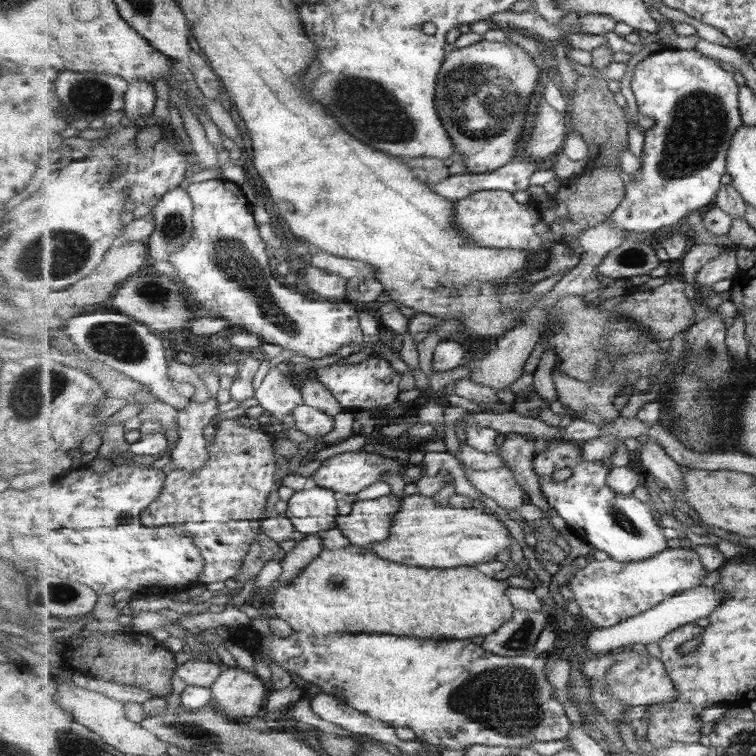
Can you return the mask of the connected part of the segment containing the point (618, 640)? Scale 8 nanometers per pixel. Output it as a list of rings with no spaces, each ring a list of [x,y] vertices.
[[[718,584],[707,588],[707,586],[699,586],[695,589],[680,593],[678,596],[669,598],[655,609],[643,612],[617,626],[609,628],[599,628],[593,630],[585,639],[585,646],[590,651],[599,654],[601,652],[611,652],[613,648],[629,648],[632,644],[649,644],[649,642],[658,643],[665,635],[673,632],[673,630],[683,626],[693,626],[695,620],[699,618],[709,618],[722,602],[726,602],[724,593],[718,588]]]

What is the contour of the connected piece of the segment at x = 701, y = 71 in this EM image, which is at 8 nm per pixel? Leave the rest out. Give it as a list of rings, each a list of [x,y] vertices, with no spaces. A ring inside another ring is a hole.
[[[663,48],[651,53],[634,68],[630,88],[635,95],[639,116],[655,118],[653,128],[644,131],[641,163],[643,168],[633,174],[627,194],[621,206],[606,222],[611,222],[619,230],[654,231],[663,226],[673,226],[685,221],[693,210],[705,211],[713,205],[721,188],[723,177],[728,173],[727,155],[733,141],[733,134],[744,125],[740,111],[739,89],[733,73],[723,70],[717,60],[707,58],[695,48],[676,50]]]

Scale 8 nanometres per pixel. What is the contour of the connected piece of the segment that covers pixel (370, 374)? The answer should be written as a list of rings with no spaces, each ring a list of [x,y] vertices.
[[[371,353],[366,359],[356,364],[333,363],[319,367],[315,373],[317,378],[327,386],[335,398],[343,405],[343,408],[351,410],[368,410],[372,414],[380,414],[389,405],[392,405],[395,398],[399,396],[399,382],[401,373],[391,367],[389,361],[382,358],[379,353]]]

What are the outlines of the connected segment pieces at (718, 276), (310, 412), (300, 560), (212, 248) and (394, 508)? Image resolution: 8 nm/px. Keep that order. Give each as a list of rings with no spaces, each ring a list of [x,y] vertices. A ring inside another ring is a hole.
[[[731,247],[725,255],[715,258],[712,262],[705,264],[695,279],[695,283],[703,288],[713,288],[713,284],[723,282],[723,280],[732,280],[740,271],[737,266],[737,258],[735,258],[736,247]]]
[[[301,404],[301,406],[297,406],[297,408],[291,412],[294,418],[295,426],[298,430],[303,432],[305,435],[316,438],[319,440],[320,445],[320,439],[323,438],[323,436],[327,436],[327,434],[331,434],[333,432],[333,428],[335,428],[334,423],[334,416],[331,416],[330,414],[327,414],[323,412],[322,410],[319,410],[318,408],[315,408],[314,406],[309,406],[307,404]]]
[[[307,534],[305,538],[295,546],[283,558],[283,574],[279,578],[280,584],[293,583],[301,569],[315,560],[325,549],[322,534]]]
[[[223,178],[195,182],[188,185],[188,191],[194,200],[195,233],[183,245],[182,250],[168,256],[169,263],[176,271],[176,280],[185,286],[187,299],[206,316],[225,318],[235,329],[253,332],[265,343],[282,346],[298,356],[309,359],[323,358],[337,354],[343,346],[365,344],[368,339],[359,326],[359,311],[352,302],[331,302],[319,298],[312,300],[307,294],[301,294],[294,287],[287,286],[277,278],[275,269],[269,260],[273,255],[262,237],[260,225],[253,218],[253,208],[242,189],[243,185],[224,180]]]
[[[395,494],[355,502],[348,515],[338,518],[337,526],[351,545],[369,548],[392,536],[392,527],[402,503],[403,499]]]

